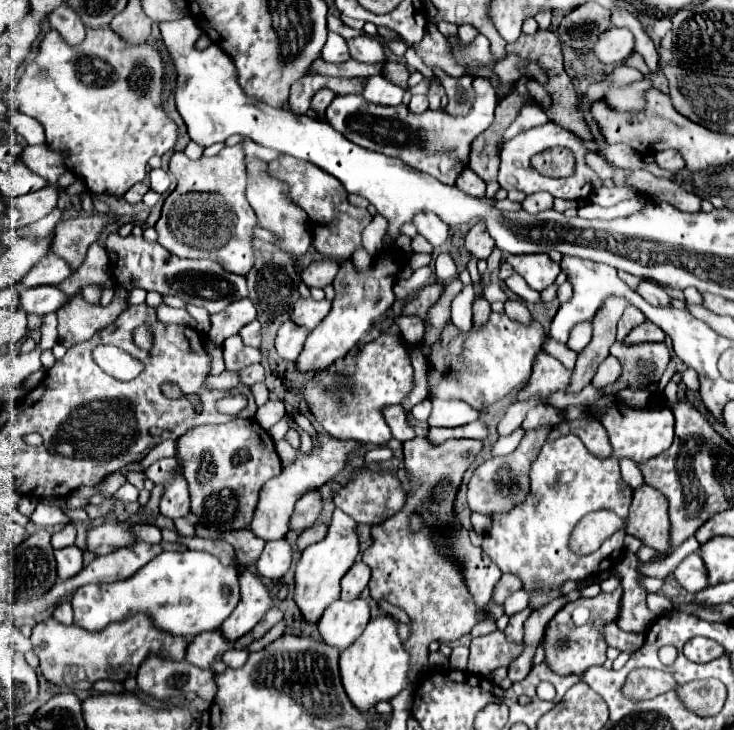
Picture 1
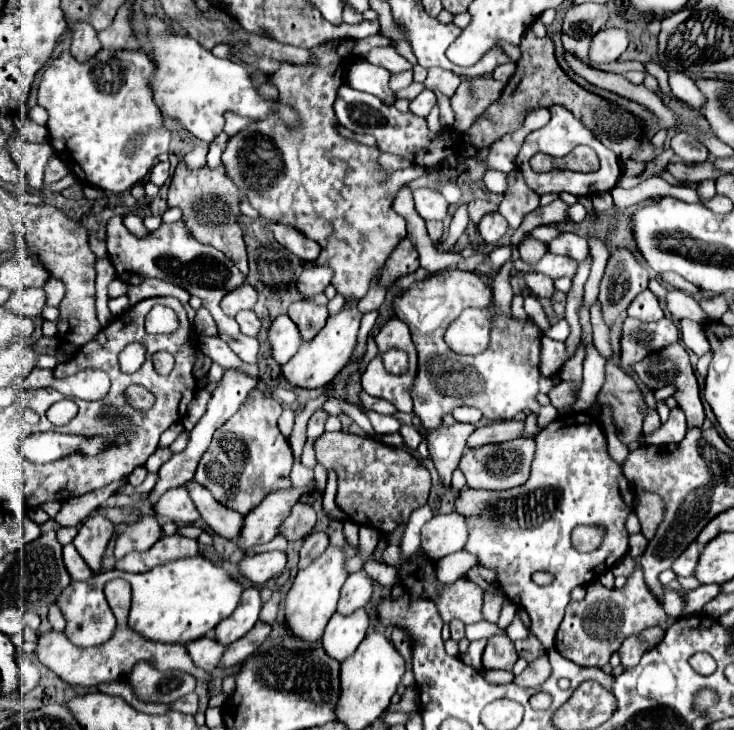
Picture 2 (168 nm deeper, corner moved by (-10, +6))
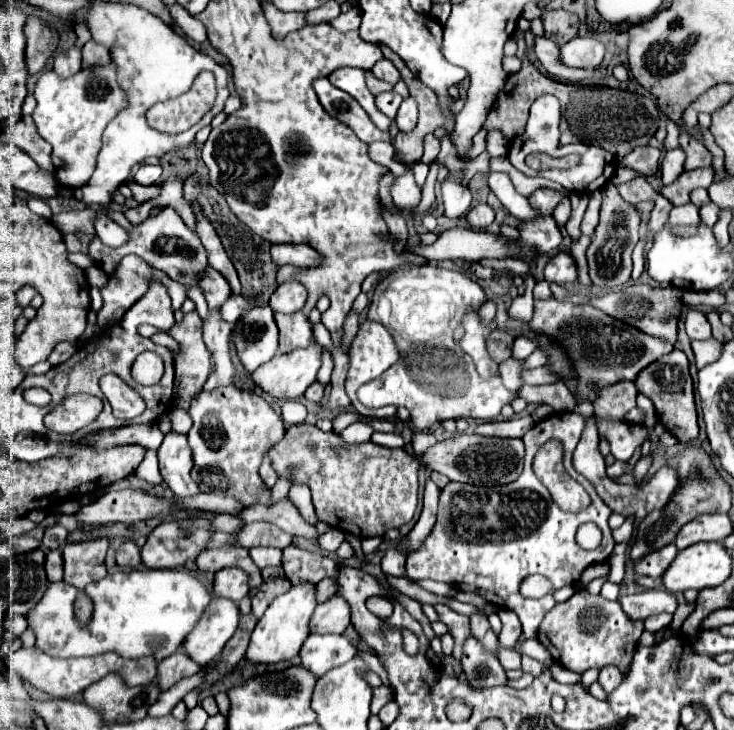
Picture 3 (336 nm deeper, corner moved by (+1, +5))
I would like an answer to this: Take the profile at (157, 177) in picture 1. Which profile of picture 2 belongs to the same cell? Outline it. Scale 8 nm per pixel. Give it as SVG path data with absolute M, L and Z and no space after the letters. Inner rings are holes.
M158 162L150 172L150 182L162 186L168 180L168 176L170 176L170 162Z

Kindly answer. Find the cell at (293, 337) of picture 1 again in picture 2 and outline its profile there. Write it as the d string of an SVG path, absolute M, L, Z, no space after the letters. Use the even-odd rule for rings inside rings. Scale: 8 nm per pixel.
M282 314L272 320L268 330L268 342L270 342L272 358L280 364L286 364L298 352L302 338L296 324L286 314Z

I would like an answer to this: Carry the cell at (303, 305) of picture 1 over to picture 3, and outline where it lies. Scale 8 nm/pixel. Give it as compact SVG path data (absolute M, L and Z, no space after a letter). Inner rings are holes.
M303 311L297 313L275 313L275 321L279 325L279 353L289 353L289 349L305 347L313 339L309 317Z

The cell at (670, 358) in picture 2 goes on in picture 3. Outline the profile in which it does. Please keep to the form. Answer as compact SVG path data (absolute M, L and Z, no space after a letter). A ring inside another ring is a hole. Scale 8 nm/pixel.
M673 349L669 355L663 355L659 361L647 365L635 379L639 393L647 395L657 411L657 419L663 421L665 429L675 435L679 441L695 441L699 435L697 411L693 407L693 379L689 375L689 361L683 351Z

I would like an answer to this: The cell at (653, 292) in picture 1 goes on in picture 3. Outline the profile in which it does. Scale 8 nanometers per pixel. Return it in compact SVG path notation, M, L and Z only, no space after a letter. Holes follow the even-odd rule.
M689 307L685 309L685 329L689 339L709 339L711 337L711 325L703 311Z

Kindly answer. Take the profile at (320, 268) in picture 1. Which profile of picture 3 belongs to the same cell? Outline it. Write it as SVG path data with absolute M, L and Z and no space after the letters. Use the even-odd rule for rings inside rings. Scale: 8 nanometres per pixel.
M287 281L277 287L271 295L269 305L275 313L295 313L301 311L307 301L307 287L299 281Z

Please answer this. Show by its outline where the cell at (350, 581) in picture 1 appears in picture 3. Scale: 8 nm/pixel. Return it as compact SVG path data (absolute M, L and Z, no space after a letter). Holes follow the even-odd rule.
M335 593L329 597L325 603L319 603L313 621L311 621L311 633L343 633L351 623L351 607L341 597Z

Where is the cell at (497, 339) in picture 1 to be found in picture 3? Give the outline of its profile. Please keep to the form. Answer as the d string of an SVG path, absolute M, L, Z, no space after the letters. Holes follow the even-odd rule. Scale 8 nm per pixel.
M433 265L401 267L383 277L367 311L369 321L379 321L389 329L399 349L399 361L379 379L373 379L357 391L365 407L405 407L411 413L415 431L427 431L443 419L495 419L501 407L511 403L519 391L503 385L501 377L485 379L477 373L471 357L465 357L453 343L455 327L467 307L481 307L487 301L480 285L459 271Z

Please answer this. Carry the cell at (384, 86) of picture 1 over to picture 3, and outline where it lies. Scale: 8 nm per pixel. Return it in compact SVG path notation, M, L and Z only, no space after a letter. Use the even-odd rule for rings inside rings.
M341 67L341 69L337 69L329 75L329 81L335 87L343 89L345 93L353 95L379 129L385 129L385 131L389 129L391 119L377 109L375 97L371 95L371 91L365 85L365 71L363 69L359 69L359 67Z

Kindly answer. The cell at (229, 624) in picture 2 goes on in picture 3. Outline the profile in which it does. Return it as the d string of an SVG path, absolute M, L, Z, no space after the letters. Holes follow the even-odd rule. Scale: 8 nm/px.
M215 597L205 611L205 617L197 623L197 629L185 637L185 651L199 663L207 665L213 661L233 637L239 625L239 607L231 599Z

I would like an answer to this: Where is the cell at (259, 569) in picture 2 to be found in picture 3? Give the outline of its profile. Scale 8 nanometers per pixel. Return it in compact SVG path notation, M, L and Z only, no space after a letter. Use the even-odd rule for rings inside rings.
M225 567L215 573L213 591L219 597L239 603L249 593L249 573L241 567Z

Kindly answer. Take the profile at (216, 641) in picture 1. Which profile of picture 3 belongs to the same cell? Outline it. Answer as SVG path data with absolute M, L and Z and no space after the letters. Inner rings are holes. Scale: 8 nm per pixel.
M179 649L177 653L173 653L171 657L167 657L159 663L157 683L161 685L161 689L169 689L179 679L197 673L197 669L199 669L199 663L195 663L183 649Z

